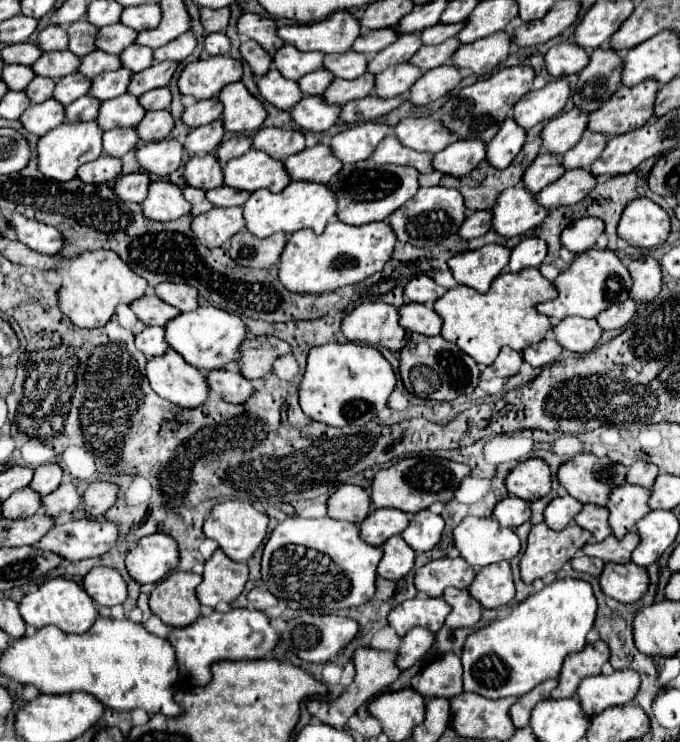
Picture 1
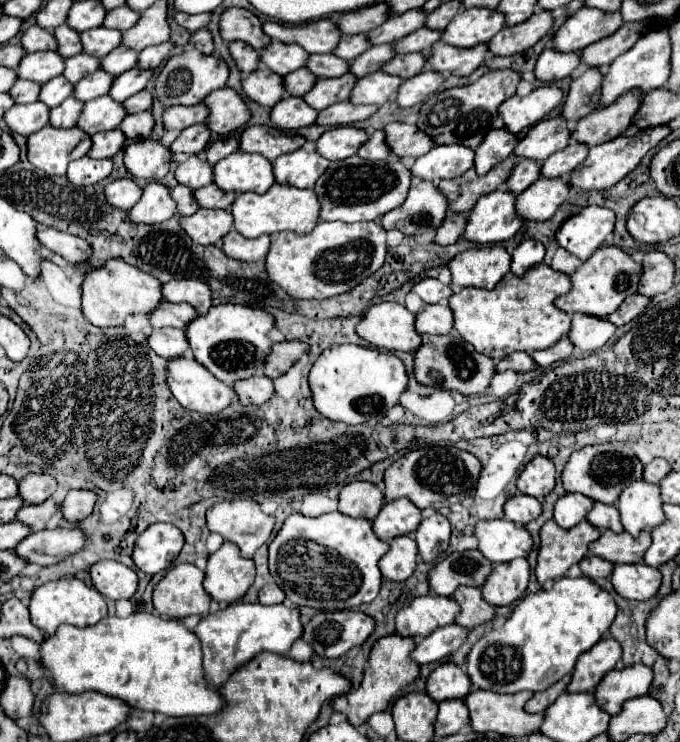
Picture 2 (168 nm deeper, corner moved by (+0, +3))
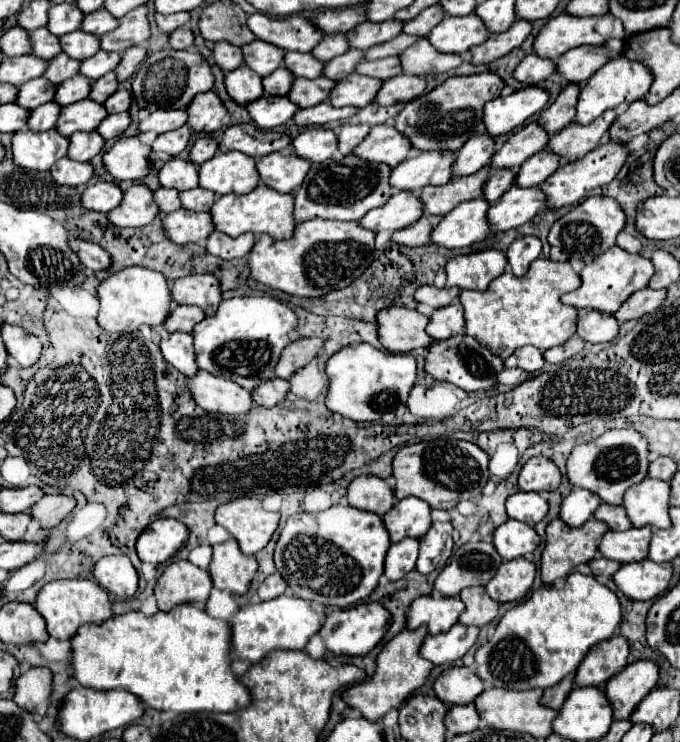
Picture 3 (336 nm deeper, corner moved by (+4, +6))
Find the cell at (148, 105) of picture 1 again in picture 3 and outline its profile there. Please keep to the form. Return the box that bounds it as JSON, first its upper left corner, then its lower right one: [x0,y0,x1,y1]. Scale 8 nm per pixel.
[103,87,131,113]

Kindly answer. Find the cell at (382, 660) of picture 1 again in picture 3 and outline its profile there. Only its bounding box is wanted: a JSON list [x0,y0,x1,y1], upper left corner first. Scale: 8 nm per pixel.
[343,627,433,721]

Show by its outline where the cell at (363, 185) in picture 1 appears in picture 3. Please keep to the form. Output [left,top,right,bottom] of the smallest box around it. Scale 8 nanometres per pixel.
[295,155,391,223]

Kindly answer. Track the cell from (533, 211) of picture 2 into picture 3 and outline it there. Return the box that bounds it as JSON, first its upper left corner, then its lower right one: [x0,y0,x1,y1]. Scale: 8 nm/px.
[487,185,545,233]

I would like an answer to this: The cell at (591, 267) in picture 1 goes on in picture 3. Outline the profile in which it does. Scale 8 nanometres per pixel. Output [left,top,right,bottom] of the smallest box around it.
[561,245,653,313]

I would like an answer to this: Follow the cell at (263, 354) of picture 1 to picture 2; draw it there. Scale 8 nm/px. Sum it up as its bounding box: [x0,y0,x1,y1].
[265,342,309,378]

